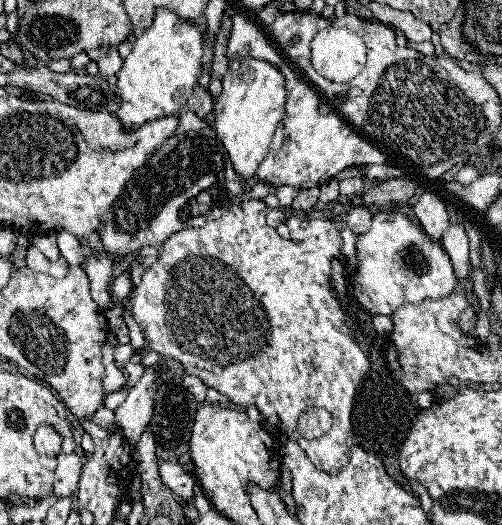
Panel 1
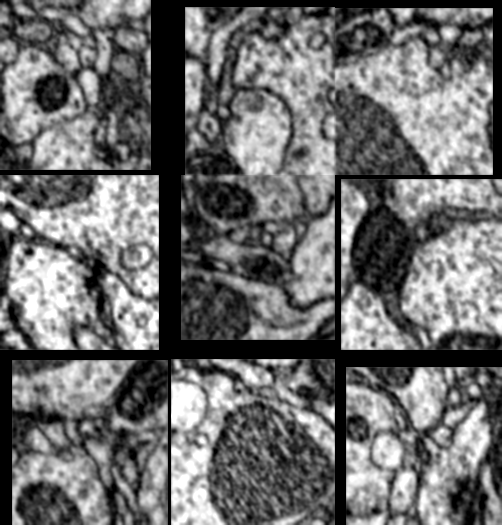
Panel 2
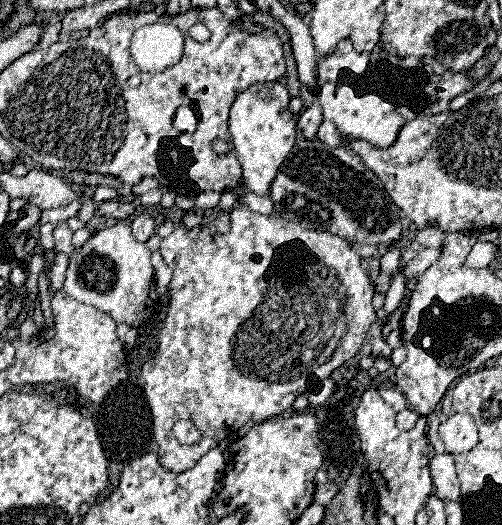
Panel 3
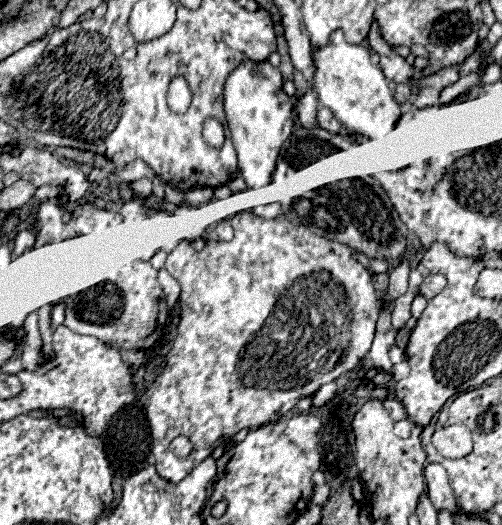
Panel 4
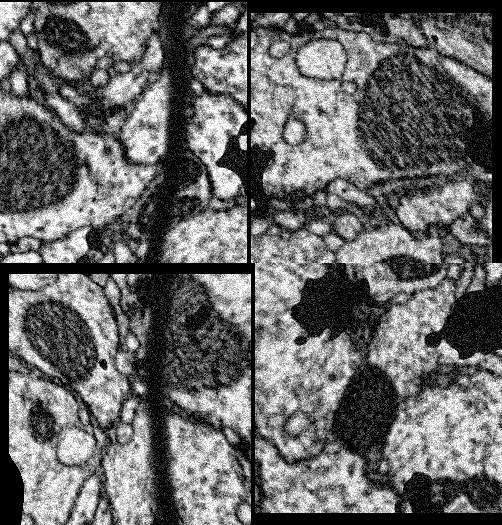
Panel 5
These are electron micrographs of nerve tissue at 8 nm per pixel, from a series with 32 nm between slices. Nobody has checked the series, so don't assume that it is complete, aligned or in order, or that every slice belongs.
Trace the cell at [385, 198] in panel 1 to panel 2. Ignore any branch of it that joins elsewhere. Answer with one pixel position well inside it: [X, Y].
[38, 30]

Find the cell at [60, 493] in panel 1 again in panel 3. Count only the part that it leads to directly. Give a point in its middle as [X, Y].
[444, 476]

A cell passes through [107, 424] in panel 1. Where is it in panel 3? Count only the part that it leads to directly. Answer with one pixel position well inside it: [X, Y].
[405, 421]

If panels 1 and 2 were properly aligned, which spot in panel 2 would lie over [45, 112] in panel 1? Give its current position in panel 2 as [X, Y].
[219, 282]

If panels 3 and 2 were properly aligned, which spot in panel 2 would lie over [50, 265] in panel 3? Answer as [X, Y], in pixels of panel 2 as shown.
[100, 84]

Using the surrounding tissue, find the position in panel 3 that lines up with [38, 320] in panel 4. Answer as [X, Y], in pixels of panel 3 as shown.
[37, 284]

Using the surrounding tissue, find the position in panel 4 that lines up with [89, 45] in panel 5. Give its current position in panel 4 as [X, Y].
[431, 34]

